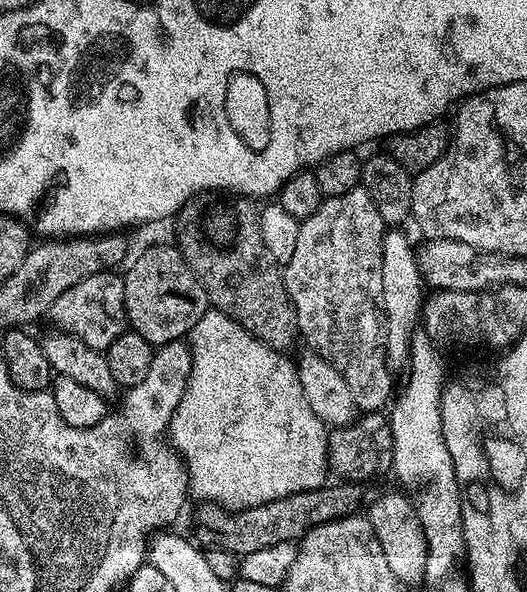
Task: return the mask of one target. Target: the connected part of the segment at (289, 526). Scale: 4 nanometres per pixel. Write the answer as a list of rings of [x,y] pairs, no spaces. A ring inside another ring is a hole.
[[[336,481],[333,487],[325,485],[302,493],[290,493],[286,497],[278,497],[278,501],[266,501],[241,511],[230,511],[217,503],[204,501],[196,511],[195,538],[205,548],[217,547],[237,557],[256,553],[258,549],[270,549],[270,545],[296,543],[304,538],[307,531],[313,531],[318,525],[355,512],[364,495],[360,487],[363,486],[352,481]]]

